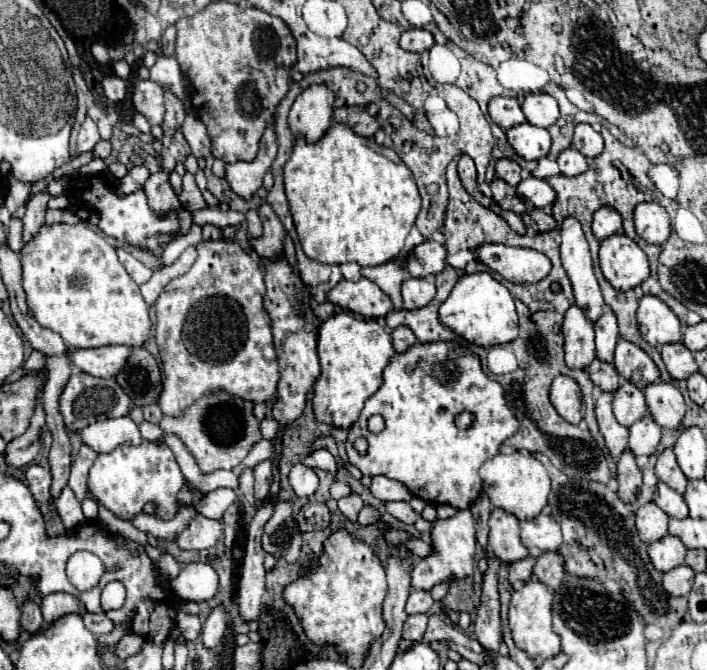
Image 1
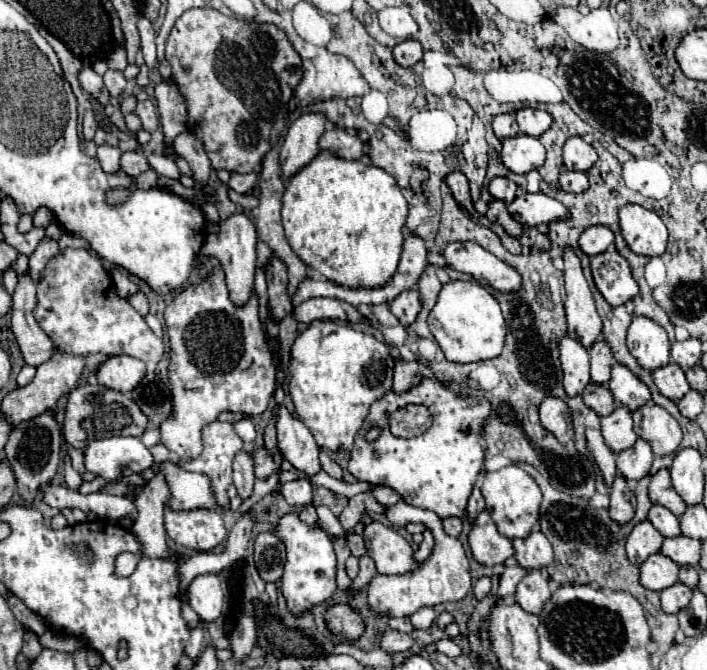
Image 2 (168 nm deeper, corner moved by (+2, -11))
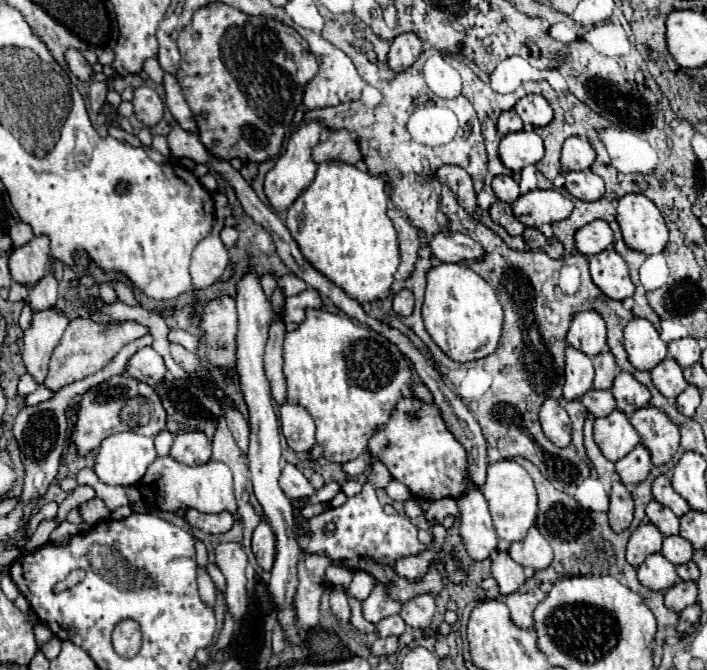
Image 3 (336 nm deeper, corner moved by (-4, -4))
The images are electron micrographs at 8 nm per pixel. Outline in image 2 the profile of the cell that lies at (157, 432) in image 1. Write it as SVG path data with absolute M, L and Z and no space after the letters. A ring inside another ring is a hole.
M157 473L145 491L137 495L135 503L139 509L139 517L131 527L131 533L139 539L143 547L143 555L153 559L167 559L171 555L167 547L167 535L163 527L163 505L171 499L171 489L163 473Z

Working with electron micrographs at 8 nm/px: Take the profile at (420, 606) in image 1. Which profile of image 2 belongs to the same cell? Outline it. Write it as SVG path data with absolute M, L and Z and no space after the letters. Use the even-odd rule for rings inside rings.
M391 617L389 619L389 627L391 629L397 629L401 633L411 633L413 631L413 625L411 625L409 617Z

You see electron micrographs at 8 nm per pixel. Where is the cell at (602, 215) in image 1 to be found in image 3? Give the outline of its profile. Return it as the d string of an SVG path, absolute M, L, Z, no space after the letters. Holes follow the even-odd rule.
M593 220L591 224L587 224L587 226L579 228L579 232L575 232L575 246L585 256L599 254L601 250L609 248L611 244L613 244L613 232L611 232L609 224L603 220Z

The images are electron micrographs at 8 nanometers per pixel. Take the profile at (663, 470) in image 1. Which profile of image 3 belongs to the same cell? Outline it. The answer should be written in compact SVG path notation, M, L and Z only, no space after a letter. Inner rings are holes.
M667 476L655 478L655 482L653 482L653 498L655 498L659 504L671 508L679 518L689 512L689 504L673 490L673 486L671 486L671 482L669 482Z

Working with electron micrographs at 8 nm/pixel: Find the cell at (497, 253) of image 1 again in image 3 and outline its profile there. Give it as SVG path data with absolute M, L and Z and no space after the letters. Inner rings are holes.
M437 232L429 240L429 248L433 258L439 262L461 262L461 260L475 260L483 256L483 248L475 244L469 236L461 232Z

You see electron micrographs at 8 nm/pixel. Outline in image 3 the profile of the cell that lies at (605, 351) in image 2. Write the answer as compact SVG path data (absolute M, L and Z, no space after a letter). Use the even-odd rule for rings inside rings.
M601 352L599 356L593 358L593 364L595 364L593 388L595 390L609 390L613 386L613 378L617 372L615 358L611 356L611 352Z

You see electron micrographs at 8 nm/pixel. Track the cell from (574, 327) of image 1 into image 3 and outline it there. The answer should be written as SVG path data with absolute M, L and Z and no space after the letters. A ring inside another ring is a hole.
M567 346L565 364L567 366L565 366L563 398L577 400L593 386L593 362L589 356L583 356L583 352Z

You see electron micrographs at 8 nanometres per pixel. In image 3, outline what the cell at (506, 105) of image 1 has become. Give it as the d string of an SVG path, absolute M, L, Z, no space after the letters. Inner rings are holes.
M507 110L507 112L503 112L503 114L499 116L499 120L497 120L497 130L499 130L501 136L511 134L511 132L519 132L519 130L523 130L523 122L521 122L521 118L517 116L515 110Z

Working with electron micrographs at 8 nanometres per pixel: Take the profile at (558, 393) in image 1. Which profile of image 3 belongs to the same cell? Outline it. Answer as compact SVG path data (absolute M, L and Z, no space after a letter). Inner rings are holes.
M545 400L539 412L539 422L543 428L543 434L559 448L565 448L571 444L571 420L567 412L557 404L557 400Z

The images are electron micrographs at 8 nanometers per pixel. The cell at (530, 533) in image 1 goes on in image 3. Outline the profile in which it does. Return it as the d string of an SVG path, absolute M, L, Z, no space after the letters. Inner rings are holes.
M535 526L527 532L525 540L511 544L509 556L523 568L533 568L533 570L545 570L553 560L551 546Z

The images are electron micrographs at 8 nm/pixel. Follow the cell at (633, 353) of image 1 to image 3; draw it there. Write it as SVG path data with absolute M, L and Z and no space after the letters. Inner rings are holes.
M619 372L611 392L617 402L617 410L625 412L627 416L639 408L645 408L651 398L649 390L641 382L637 382L629 372Z

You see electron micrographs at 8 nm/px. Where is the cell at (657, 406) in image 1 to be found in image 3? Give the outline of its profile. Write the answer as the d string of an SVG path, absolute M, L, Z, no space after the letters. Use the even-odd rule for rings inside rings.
M647 406L631 414L631 424L637 430L641 444L651 454L651 464L667 464L679 448L679 428L667 418L665 412Z

